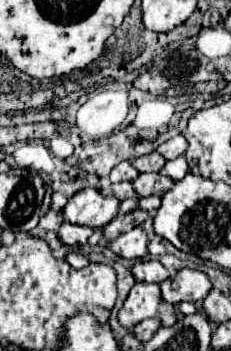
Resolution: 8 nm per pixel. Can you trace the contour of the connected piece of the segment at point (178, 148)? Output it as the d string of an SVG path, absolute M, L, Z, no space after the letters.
M178 134L178 136L170 138L170 140L166 140L164 144L160 144L160 146L158 146L158 152L160 152L166 160L174 160L174 158L182 156L182 154L186 152L186 148L188 148L186 138L184 138L182 134Z

